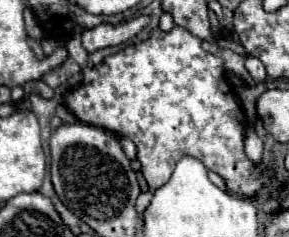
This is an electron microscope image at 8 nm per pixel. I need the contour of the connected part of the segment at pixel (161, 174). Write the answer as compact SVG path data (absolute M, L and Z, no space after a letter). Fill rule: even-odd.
M173 26L171 32L155 28L145 42L123 48L117 54L107 56L101 64L83 70L83 80L75 90L65 94L65 106L77 114L85 124L109 128L117 136L127 136L137 146L137 158L143 166L143 176L151 190L163 186L183 156L201 160L209 170L217 172L231 194L253 198L273 178L261 178L255 162L251 162L243 150L245 126L241 120L241 108L223 78L223 64L213 54L201 48L201 40L181 26Z

